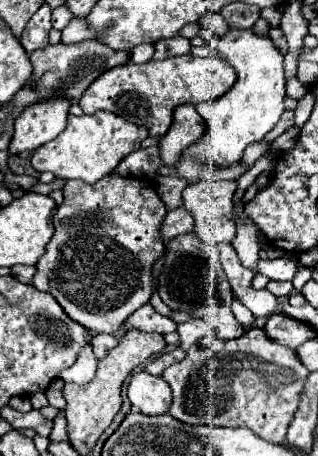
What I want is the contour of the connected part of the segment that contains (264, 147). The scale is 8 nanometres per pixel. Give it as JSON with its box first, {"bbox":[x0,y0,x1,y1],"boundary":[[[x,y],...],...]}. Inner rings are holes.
{"bbox":[243,142,269,170],"boundary":[[[257,142],[257,144],[251,144],[251,146],[247,147],[245,150],[245,154],[243,154],[243,164],[247,166],[247,170],[261,158],[261,156],[265,156],[267,152],[269,152],[269,142]]]}

